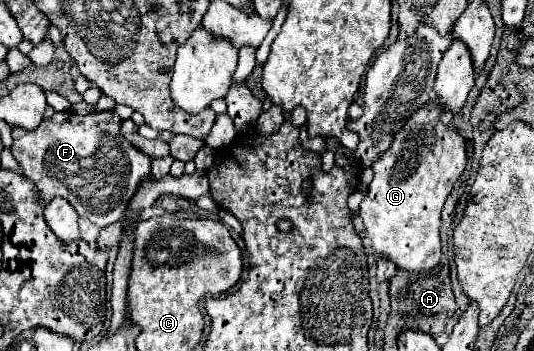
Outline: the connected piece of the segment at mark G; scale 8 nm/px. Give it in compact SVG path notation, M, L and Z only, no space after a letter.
M427 102L403 124L391 148L371 164L375 178L359 212L373 252L387 256L395 266L411 272L427 272L439 264L441 210L467 164L465 140L453 126L441 122L443 112L439 102L433 106Z

